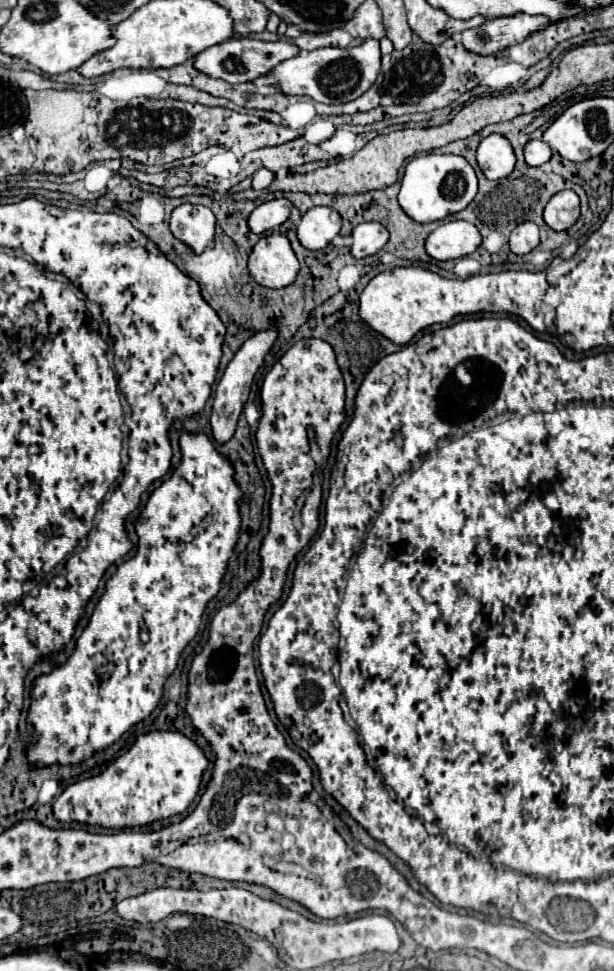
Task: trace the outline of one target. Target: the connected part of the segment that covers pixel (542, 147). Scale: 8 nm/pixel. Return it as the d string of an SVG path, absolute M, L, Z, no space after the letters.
M529 141L525 145L525 161L533 167L541 167L543 163L547 163L551 159L553 151L545 141Z

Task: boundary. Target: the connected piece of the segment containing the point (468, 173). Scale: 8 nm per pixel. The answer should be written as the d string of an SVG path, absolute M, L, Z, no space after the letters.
M427 153L415 157L407 165L405 177L401 181L399 205L413 221L429 223L463 211L475 199L475 195L477 195L477 175L465 157Z

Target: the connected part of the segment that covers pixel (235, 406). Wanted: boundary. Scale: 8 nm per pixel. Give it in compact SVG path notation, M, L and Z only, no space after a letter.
M265 329L265 331L257 331L253 337L249 337L241 347L239 351L235 353L235 357L229 361L221 381L217 383L217 389L215 389L215 399L213 399L213 413L211 413L211 429L213 429L213 435L219 443L225 443L231 439L233 431L235 431L235 425L237 425L237 419L243 411L243 405L249 397L249 391L251 391L251 383L253 383L253 377L257 373L257 369L261 367L265 355L269 353L269 349L273 347L277 339L277 331L275 329Z

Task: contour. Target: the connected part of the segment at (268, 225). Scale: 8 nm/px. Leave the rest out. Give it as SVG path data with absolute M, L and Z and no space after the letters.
M273 199L273 201L267 201L267 203L259 205L251 213L249 227L251 227L251 231L255 231L259 235L261 233L267 233L267 231L283 225L289 219L291 209L293 209L293 203L289 199Z

